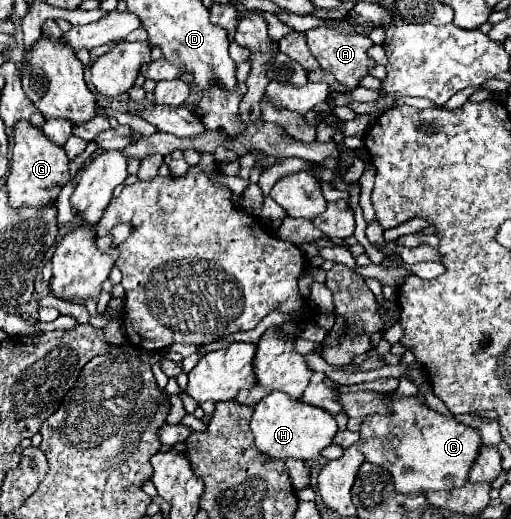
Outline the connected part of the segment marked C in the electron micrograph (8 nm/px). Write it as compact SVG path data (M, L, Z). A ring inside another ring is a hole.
M387 392L385 396L389 396L389 408L393 412L363 418L359 430L359 450L365 460L387 470L395 490L405 496L465 486L467 474L481 452L481 430L435 412L419 396L401 396L397 392Z

